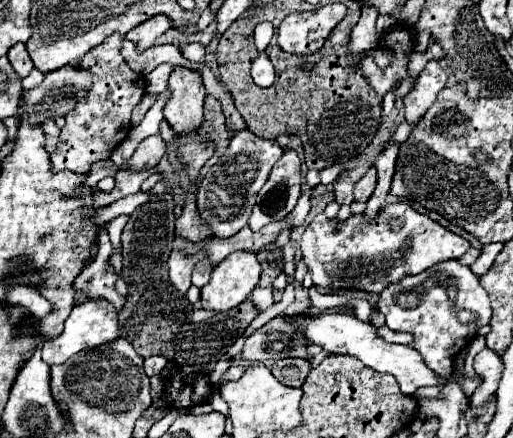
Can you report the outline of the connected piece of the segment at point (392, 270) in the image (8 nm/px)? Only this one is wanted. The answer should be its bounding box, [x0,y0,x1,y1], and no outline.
[301,201,471,293]

